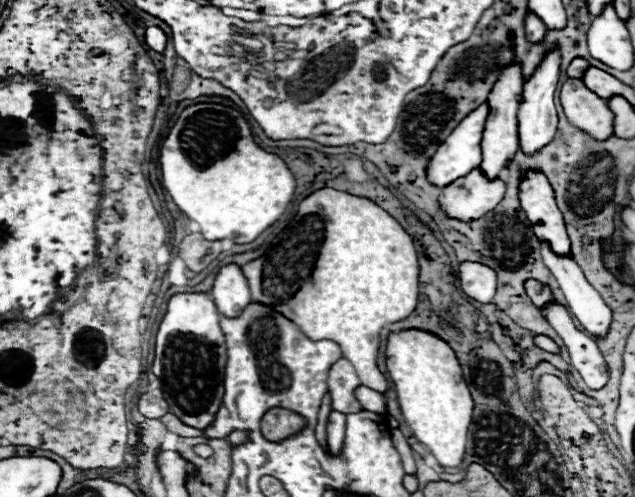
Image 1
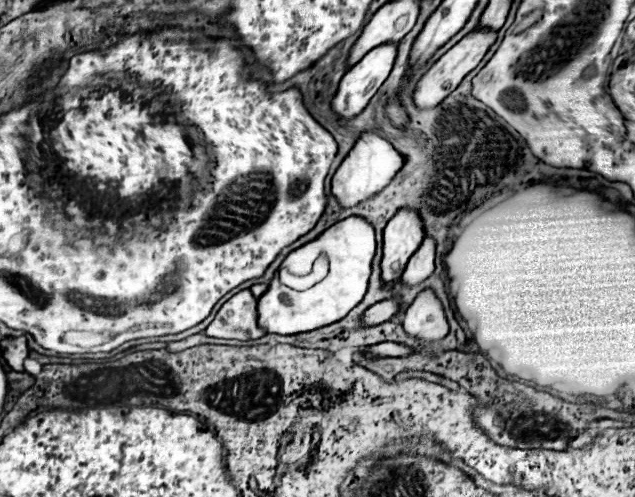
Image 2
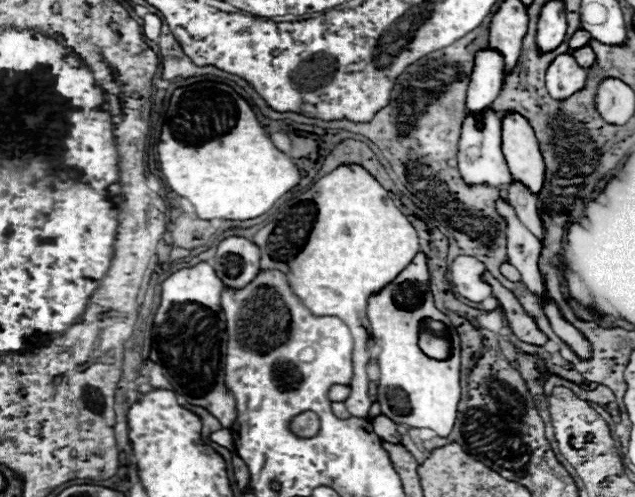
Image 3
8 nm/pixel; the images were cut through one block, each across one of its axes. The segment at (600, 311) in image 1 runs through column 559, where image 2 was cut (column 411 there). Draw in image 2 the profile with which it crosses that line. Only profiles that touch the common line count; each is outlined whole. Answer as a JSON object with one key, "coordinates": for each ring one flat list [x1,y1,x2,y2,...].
{"coordinates":[[424,236,416,254,410,256,406,270,402,272,404,282,416,284,426,280,434,272,434,258,436,258,436,240,432,236]]}

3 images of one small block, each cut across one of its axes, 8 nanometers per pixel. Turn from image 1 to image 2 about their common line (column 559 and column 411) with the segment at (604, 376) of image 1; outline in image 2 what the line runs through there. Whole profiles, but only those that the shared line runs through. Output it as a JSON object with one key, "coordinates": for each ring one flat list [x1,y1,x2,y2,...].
{"coordinates":[[424,288,422,292,418,292,418,296,404,314,402,326,404,330,408,330,408,334,424,342,444,338,444,334,448,332,448,322,442,302,438,300,432,288]]}

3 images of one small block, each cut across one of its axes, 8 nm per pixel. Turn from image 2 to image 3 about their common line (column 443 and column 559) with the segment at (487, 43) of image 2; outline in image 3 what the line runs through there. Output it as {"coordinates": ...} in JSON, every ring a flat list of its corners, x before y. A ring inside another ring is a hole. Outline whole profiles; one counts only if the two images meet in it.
{"coordinates":[[562,54,546,72,546,88,554,100,566,100,586,84,586,70,576,64,574,56],[570,72,570,74,568,74]]}

